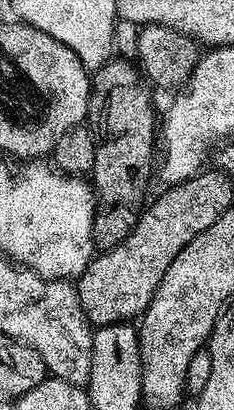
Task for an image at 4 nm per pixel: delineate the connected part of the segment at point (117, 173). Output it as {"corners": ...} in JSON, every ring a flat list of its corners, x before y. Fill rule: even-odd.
{"corners":[[110,60,104,67,96,71,91,78,91,86,95,91,95,97,92,99,91,105,89,107,88,117,93,118,93,123,91,123,91,129,93,132,93,137,97,140,97,147,95,148,95,164,93,165,91,171,91,185,95,191,95,197,97,200,97,212,93,220,93,245,98,251,108,252,113,250,119,244,123,244,123,240,127,240,127,236,135,228,138,217,146,205,147,197,145,198,145,193,149,190,149,177,154,177,155,174,155,158,153,162,153,138,155,142,155,133,159,126,159,118,153,115,153,98,149,95,150,87,147,85,146,79,143,77,142,71,138,69,136,65,132,62,133,66,129,62,117,62,118,60]]}

